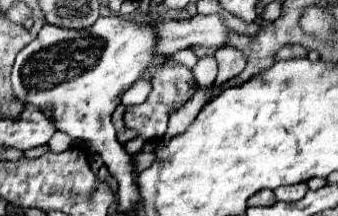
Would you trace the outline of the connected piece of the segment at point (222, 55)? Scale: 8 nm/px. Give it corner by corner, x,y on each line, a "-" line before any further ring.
224,46
216,52
216,60
218,60
218,78
216,78
216,84
222,84
234,76
238,76
244,66
246,66
246,58
240,50
236,48
230,48
230,46

